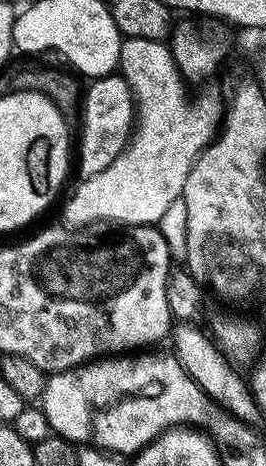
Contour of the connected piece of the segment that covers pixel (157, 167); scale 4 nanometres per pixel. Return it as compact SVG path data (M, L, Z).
M124 38L123 39L123 53L120 56L118 65L119 73L128 82L129 88L132 90L132 96L136 104L136 121L134 123L134 129L132 131L132 137L128 140L128 145L124 147L124 151L116 157L114 164L110 164L110 168L102 168L102 172L98 172L94 176L83 179L79 184L80 187L73 192L68 198L68 203L64 206L64 218L63 221L72 228L83 228L86 226L96 226L105 218L105 223L108 224L123 224L125 226L150 226L159 223L159 218L171 208L172 205L177 205L178 199L183 195L184 185L186 184L186 176L190 172L190 168L196 162L196 157L206 149L213 138L216 137L220 124L222 121L222 115L225 108L225 103L220 102L220 98L216 94L200 94L196 99L192 99L188 95L189 87L186 85L184 77L180 74L180 67L176 65L176 61L172 58L172 51L164 42L155 42L154 40L138 40L137 38Z

